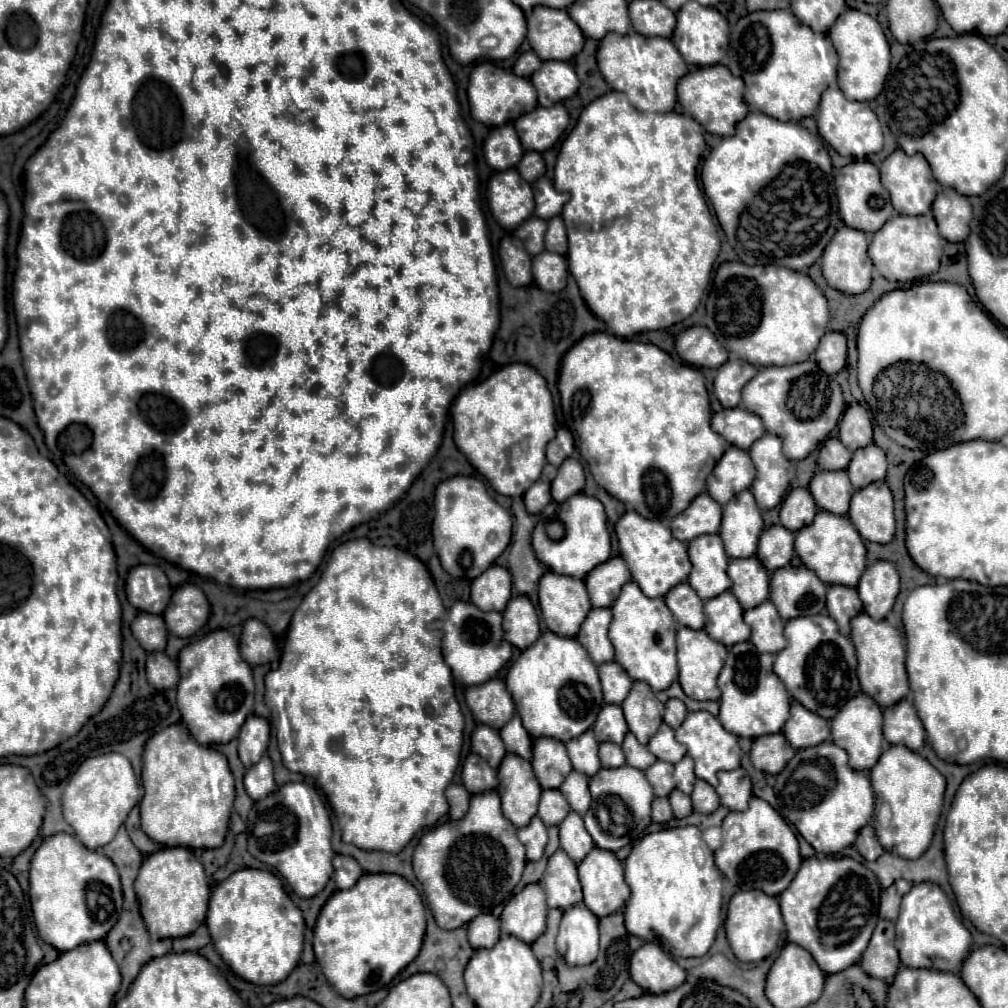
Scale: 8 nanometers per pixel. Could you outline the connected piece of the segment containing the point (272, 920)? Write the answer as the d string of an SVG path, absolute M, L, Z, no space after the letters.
M242 869L222 881L210 897L206 925L224 963L254 985L276 985L300 963L304 919L280 879L270 871Z

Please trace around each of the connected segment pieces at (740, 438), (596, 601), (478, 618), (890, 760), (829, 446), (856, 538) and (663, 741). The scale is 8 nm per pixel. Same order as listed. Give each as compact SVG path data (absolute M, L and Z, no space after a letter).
M742 407L722 409L720 413L714 413L712 427L728 443L742 447L742 449L750 449L752 443L764 435L764 425L758 419L758 415L754 415Z
M612 557L610 561L598 565L586 579L586 589L592 607L612 607L624 583L630 581L630 569L622 557Z
M456 601L450 607L446 619L442 621L442 631L444 659L450 665L454 679L458 679L464 685L478 685L494 679L512 657L512 647L502 637L502 613L498 611L486 613L474 607L472 603Z
M894 745L872 767L870 781L876 795L876 811L872 817L876 839L886 851L898 857L918 859L934 837L934 825L940 817L946 789L944 775L908 747Z
M838 439L824 441L818 453L820 469L846 469L850 459L852 459L852 453Z
M820 511L810 525L802 527L802 531L796 533L794 551L802 559L802 563L810 567L828 585L856 587L862 571L866 569L864 539L858 535L856 527L850 523L848 517L830 515L830 511Z
M666 723L660 725L658 733L650 739L648 749L666 763L678 763L678 759L682 759L686 755L686 747L682 747L676 739L674 739L674 729L668 727Z

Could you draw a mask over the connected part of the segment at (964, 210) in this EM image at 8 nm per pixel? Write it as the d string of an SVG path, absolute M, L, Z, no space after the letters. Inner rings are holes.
M942 189L936 199L934 199L934 205L932 205L932 213L934 213L934 219L938 223L938 229L940 229L940 235L950 241L950 243L960 243L960 241L966 241L968 233L970 233L970 221L972 221L972 205L970 201L964 197L964 195L958 195L954 189Z

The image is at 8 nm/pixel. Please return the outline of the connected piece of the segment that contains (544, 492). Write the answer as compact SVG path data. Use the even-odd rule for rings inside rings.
M536 481L524 495L524 503L526 503L526 509L528 513L536 515L540 513L548 503L552 501L550 497L550 483L544 483L544 481Z

